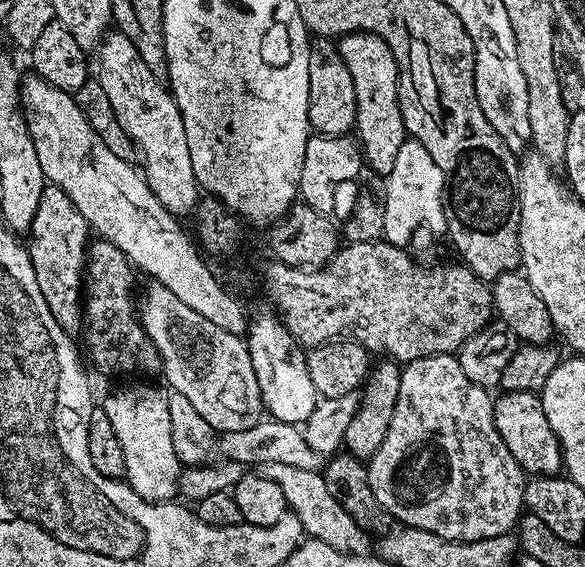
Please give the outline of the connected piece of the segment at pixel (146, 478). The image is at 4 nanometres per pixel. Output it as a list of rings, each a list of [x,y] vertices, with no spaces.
[[[124,386],[102,402],[102,409],[110,416],[110,424],[114,424],[114,432],[122,443],[122,453],[126,455],[126,481],[132,490],[148,502],[175,499],[182,467],[170,437],[168,394],[152,386]]]

